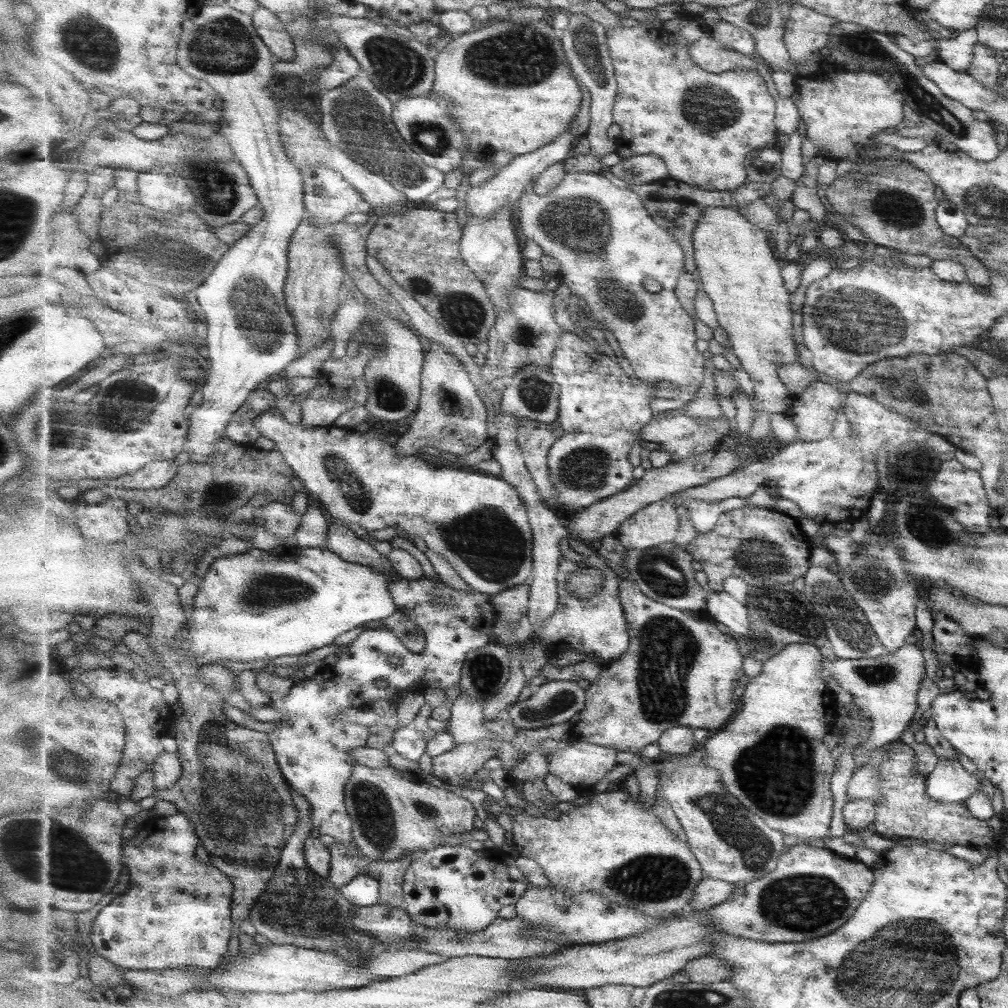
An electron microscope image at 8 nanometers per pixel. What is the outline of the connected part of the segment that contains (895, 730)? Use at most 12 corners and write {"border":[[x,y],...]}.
{"border":[[921,644],[829,662],[869,715],[855,766],[899,742],[924,682]]}

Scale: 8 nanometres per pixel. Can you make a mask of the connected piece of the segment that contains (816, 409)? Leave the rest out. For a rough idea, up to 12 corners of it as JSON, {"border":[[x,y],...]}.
{"border":[[815,381],[786,414],[799,441],[832,436],[841,391]]}

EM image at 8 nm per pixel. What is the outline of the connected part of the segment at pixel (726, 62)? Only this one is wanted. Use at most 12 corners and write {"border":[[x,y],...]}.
{"border":[[711,34],[688,44],[697,66],[711,73],[757,71],[753,60],[727,50]]}

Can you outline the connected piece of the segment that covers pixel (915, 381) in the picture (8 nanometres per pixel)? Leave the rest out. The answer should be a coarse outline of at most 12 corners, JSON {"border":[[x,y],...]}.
{"border":[[949,352],[884,358],[848,384],[978,458],[1005,442],[985,381]]}

